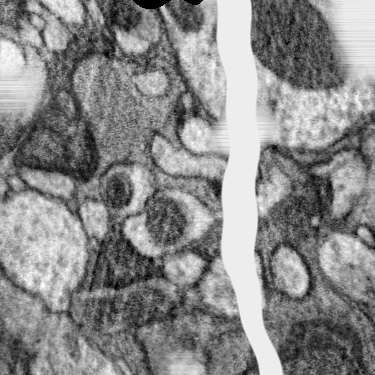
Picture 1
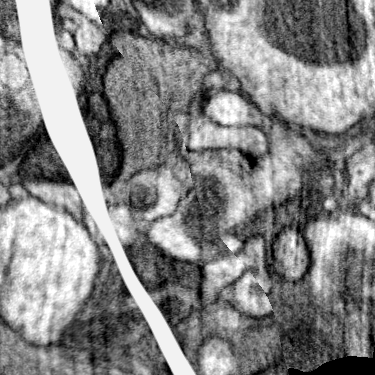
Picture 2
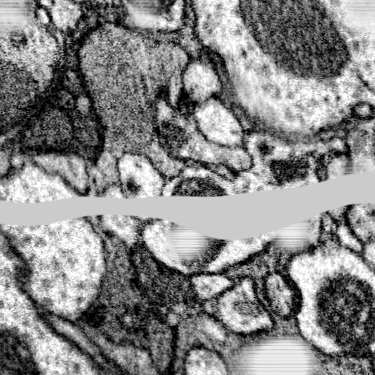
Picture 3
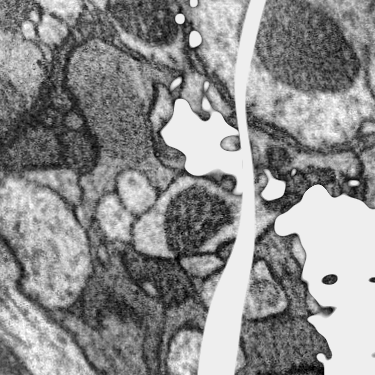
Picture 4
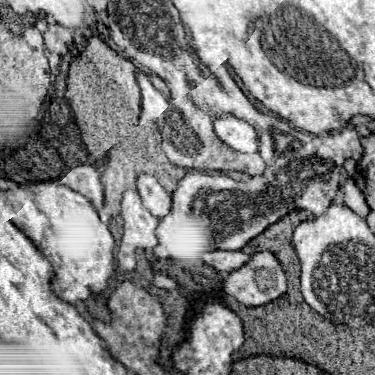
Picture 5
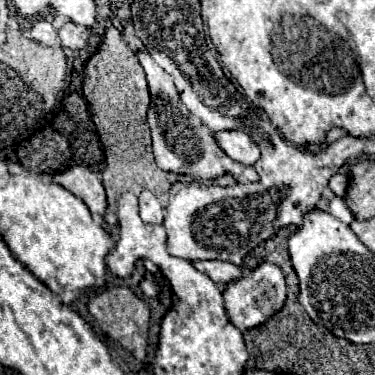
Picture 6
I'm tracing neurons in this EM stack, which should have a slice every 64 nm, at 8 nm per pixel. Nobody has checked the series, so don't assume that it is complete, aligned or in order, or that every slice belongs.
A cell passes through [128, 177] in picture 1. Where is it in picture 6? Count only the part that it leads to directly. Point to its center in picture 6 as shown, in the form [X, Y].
[152, 213]

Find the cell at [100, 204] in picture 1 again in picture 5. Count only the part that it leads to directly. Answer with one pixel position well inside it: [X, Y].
[139, 227]

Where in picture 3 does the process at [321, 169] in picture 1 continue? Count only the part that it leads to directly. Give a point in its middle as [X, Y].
[338, 170]

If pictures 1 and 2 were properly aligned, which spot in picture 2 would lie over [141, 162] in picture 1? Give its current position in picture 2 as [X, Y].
[170, 163]

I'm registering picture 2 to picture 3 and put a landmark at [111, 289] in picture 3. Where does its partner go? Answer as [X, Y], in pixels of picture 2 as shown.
[103, 300]

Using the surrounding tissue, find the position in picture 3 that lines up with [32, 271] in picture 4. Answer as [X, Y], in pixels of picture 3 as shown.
[46, 279]

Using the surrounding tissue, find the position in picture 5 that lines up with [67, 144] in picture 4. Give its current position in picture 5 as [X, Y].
[65, 157]

